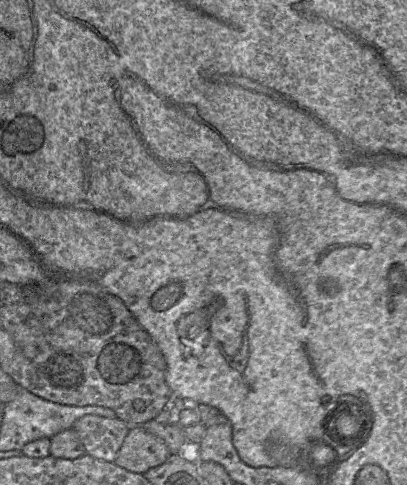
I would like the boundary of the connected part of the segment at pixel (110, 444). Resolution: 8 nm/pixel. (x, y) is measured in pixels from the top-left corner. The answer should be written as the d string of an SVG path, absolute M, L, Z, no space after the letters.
M88 414L78 419L73 427L79 434L86 454L100 460L114 462L130 430L119 418Z

